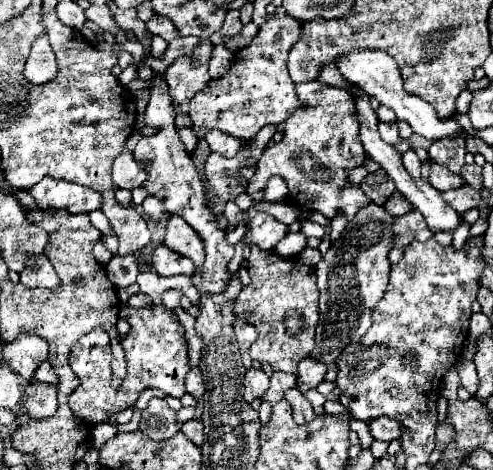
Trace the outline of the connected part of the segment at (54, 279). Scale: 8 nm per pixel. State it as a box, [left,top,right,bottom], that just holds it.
[20,255,60,291]

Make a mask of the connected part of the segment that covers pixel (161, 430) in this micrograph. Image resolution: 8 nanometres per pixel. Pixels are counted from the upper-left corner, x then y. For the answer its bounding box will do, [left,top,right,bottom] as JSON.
[140,399,180,441]

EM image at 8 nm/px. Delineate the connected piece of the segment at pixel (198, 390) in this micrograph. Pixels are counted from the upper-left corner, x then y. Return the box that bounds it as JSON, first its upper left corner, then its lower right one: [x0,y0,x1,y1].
[186,367,204,399]

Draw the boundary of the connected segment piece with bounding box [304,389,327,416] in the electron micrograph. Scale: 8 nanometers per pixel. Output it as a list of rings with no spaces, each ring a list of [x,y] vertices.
[[[311,389],[310,391],[308,391],[308,393],[304,395],[310,401],[315,414],[318,416],[324,415],[325,411],[323,408],[323,404],[327,399],[321,394],[314,394],[314,393],[315,393],[315,390]]]

